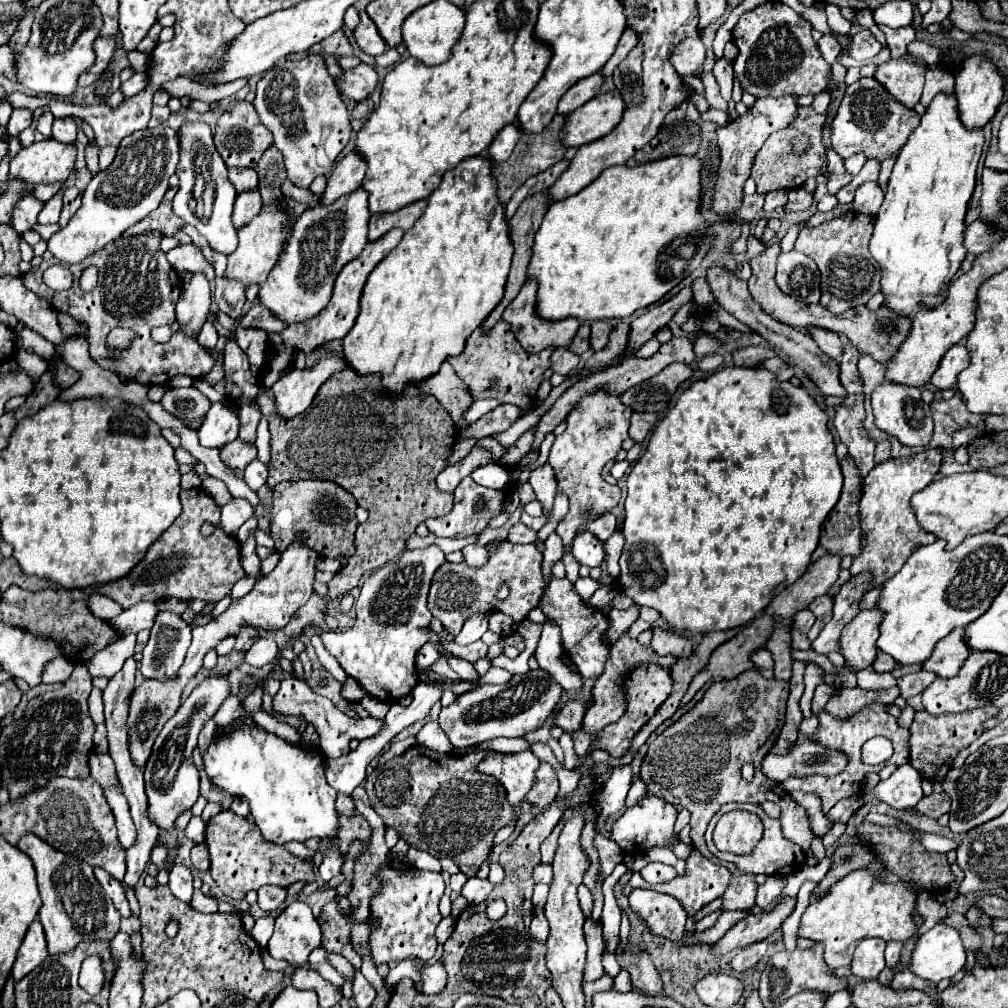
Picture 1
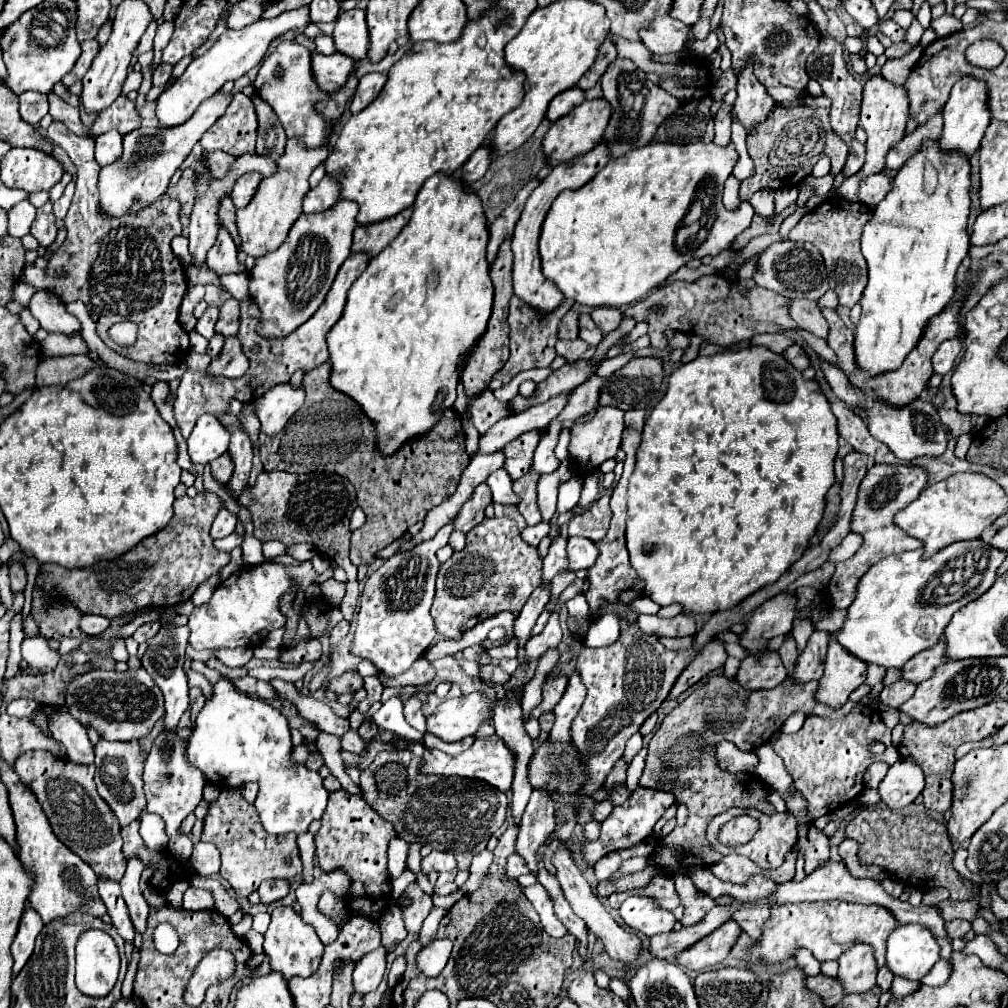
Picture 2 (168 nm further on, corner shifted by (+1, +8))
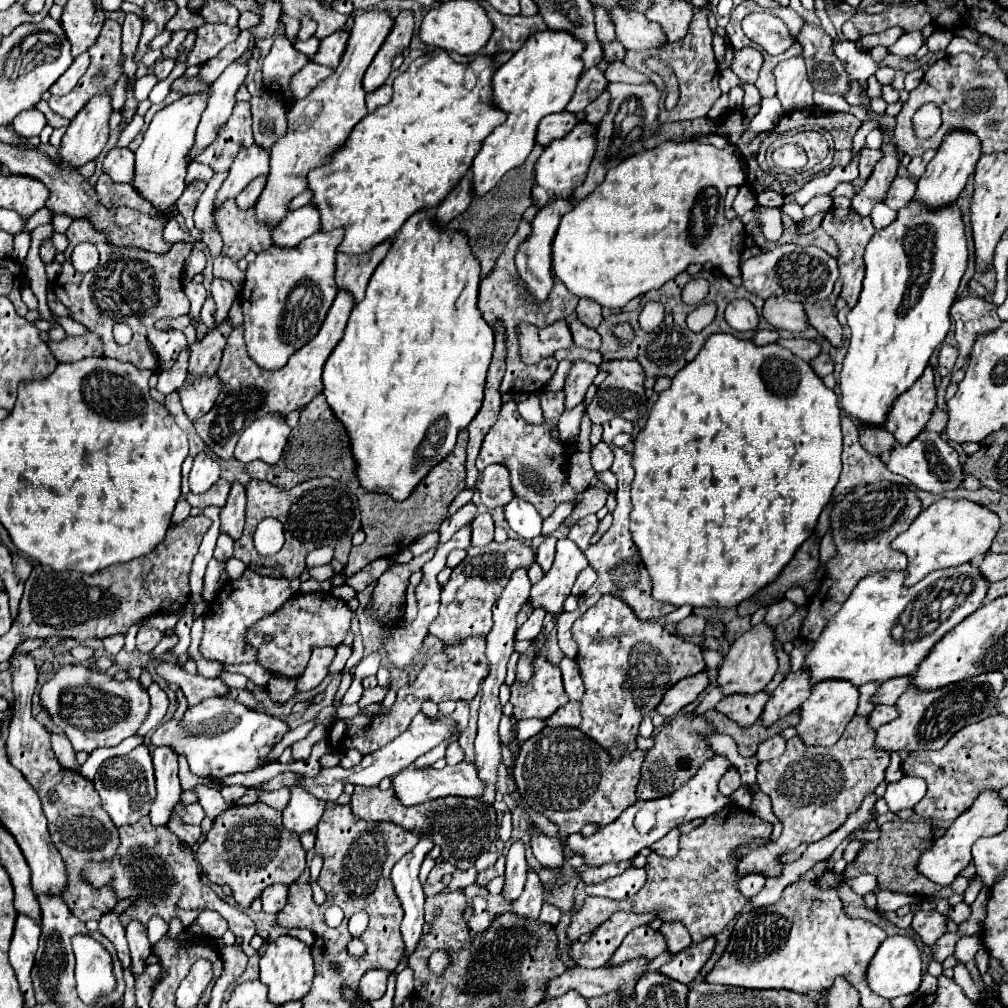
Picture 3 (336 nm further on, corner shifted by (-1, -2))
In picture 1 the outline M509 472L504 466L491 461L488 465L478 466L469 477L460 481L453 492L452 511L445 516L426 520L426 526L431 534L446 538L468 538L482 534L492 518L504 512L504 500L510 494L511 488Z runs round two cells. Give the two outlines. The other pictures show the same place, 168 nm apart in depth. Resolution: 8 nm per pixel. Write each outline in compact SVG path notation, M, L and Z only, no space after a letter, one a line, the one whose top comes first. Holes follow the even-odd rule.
M491 461L488 465L475 468L469 478L489 489L501 490L509 486L509 476L504 466L497 464L497 461Z
M466 477L460 481L456 491L453 492L452 511L449 514L445 514L445 516L426 520L426 526L431 534L437 537L463 539L482 534L482 532L489 528L488 523L490 520L504 512L504 500L510 494L512 487L509 484L508 487L504 487L501 490L489 489L474 482L472 478Z

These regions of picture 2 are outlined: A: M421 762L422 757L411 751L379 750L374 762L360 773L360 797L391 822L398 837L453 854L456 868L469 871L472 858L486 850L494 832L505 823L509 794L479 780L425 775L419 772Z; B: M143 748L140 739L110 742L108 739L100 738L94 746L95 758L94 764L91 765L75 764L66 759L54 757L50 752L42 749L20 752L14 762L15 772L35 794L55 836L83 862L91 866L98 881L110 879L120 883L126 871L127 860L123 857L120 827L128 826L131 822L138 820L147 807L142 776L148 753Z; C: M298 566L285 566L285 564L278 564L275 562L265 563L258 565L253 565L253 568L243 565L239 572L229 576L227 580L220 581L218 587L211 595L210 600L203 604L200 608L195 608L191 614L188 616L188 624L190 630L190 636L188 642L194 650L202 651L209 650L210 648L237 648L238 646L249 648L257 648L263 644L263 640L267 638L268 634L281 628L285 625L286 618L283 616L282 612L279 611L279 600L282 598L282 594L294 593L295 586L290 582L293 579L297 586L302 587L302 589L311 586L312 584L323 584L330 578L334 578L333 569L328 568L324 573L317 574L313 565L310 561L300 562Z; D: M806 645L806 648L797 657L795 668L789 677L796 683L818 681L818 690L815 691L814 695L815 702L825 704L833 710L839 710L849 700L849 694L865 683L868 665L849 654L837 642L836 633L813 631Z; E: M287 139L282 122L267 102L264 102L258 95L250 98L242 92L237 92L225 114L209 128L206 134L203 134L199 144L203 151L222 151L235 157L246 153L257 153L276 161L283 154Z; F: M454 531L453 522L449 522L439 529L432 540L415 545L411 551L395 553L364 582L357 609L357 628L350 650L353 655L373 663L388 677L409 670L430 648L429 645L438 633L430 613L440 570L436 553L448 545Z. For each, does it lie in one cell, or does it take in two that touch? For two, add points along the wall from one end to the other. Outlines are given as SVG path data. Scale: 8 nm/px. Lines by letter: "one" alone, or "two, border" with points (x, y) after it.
A: one
B: two, border (94, 764), (93, 781), (98, 795), (110, 807), (120, 826)
C: one
D: two, border (830, 634), (823, 662), (822, 676), (818, 681)
E: two, border (252, 98), (257, 123), (256, 152)
F: one

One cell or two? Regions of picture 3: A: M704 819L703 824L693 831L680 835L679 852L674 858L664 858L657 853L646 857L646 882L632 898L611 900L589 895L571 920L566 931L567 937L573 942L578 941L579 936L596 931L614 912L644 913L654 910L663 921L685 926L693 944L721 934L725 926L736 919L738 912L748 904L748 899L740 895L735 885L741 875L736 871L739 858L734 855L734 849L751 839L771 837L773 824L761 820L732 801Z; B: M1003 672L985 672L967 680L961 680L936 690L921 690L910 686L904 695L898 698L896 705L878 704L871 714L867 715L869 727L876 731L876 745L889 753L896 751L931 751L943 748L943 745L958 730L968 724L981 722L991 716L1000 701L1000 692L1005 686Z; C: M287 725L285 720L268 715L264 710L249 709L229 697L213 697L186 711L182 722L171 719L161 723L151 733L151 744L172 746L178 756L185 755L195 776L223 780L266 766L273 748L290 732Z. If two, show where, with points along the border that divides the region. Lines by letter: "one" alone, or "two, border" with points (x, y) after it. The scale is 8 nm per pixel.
A: one
B: two, border (896, 705), (898, 715), (894, 719), (883, 723), (876, 731)
C: one

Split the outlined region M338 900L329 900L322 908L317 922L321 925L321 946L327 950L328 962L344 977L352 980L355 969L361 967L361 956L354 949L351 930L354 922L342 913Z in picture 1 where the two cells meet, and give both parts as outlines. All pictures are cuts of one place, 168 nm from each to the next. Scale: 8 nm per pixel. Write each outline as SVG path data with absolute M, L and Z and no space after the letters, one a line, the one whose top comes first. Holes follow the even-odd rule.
M329 900L322 908L317 922L321 925L321 946L327 952L342 955L354 969L361 967L361 956L354 949L351 940L351 930L354 922L348 918L347 913L342 913L338 907L338 900Z
M328 952L326 958L328 962L336 969L337 972L342 974L344 977L352 980L355 974L355 969L353 968L350 962L347 962L347 959L342 955L337 955L333 952Z

